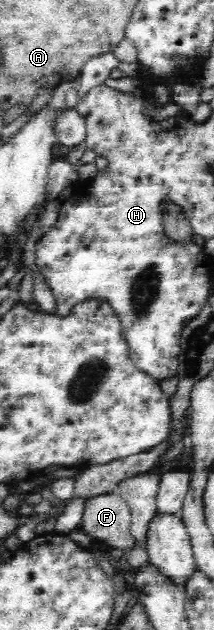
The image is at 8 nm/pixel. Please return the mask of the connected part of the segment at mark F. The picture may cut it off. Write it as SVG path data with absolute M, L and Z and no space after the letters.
M120 493L87 499L78 529L91 539L107 543L110 550L122 549L129 555L136 540L130 533L130 507Z

